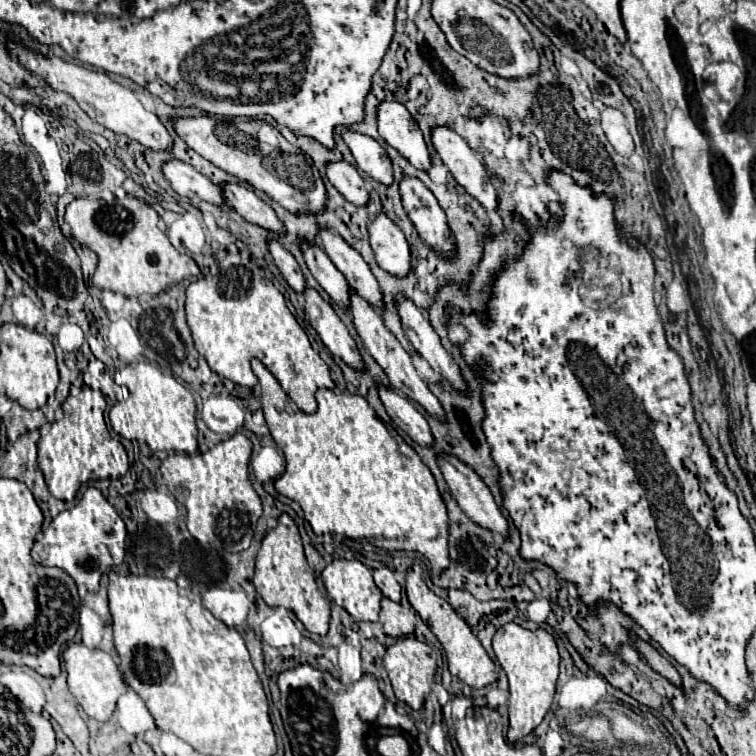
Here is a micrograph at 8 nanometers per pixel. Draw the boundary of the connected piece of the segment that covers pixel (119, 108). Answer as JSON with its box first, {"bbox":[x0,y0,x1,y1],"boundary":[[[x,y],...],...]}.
{"bbox":[8,40,174,152],"boundary":[[[8,40],[8,48],[10,52],[36,76],[42,76],[46,80],[46,84],[50,84],[54,90],[62,90],[68,92],[72,98],[76,98],[76,102],[80,104],[80,108],[98,124],[106,126],[108,130],[116,132],[116,134],[124,134],[136,142],[140,142],[142,146],[146,146],[148,150],[158,150],[158,152],[170,152],[174,146],[172,136],[168,134],[166,126],[160,122],[160,118],[146,110],[142,106],[142,102],[136,98],[136,94],[116,82],[112,82],[106,74],[102,72],[90,72],[82,66],[64,62],[60,58],[44,58],[38,52],[32,52],[28,48],[18,46],[18,42]]]}

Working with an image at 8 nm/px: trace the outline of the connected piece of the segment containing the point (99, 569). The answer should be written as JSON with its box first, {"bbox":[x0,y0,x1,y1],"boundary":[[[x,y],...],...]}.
{"bbox":[31,488,126,592],"boundary":[[[88,488],[82,500],[72,508],[60,512],[52,524],[34,543],[31,556],[42,566],[62,568],[76,584],[84,584],[88,592],[98,592],[102,574],[116,564],[122,564],[126,548],[126,526],[114,506],[102,496],[100,490]]]}

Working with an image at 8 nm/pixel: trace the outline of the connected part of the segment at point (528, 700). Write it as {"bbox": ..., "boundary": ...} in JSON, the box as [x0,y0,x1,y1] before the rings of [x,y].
{"bbox":[492,622,560,742],"boundary":[[[508,622],[502,628],[498,628],[498,632],[494,634],[492,646],[510,682],[510,698],[508,698],[510,728],[506,736],[510,742],[522,740],[542,722],[544,714],[552,706],[556,680],[558,680],[558,664],[560,664],[556,640],[542,628],[532,632],[514,622]]]}

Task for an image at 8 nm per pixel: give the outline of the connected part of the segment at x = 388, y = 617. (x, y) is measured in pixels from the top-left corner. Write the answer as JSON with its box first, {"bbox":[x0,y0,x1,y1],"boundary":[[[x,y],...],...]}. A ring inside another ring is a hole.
{"bbox":[380,598,417,636],"boundary":[[[382,598],[380,622],[388,636],[406,636],[415,630],[417,615],[413,609],[402,608],[400,604]]]}

